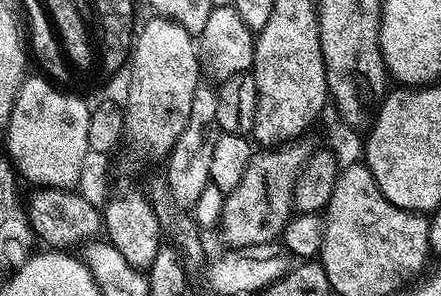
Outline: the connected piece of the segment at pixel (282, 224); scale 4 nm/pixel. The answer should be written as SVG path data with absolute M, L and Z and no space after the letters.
M304 139L286 141L282 145L253 152L246 175L242 175L242 183L224 198L224 214L220 224L229 246L271 245L283 234L294 216L292 197L309 156L310 148Z

